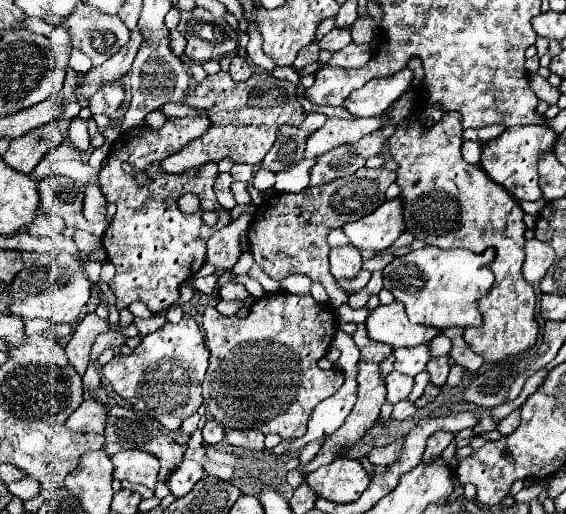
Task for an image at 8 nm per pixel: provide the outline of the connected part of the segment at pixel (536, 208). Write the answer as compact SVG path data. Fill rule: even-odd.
M541 198L540 200L531 202L531 201L522 201L520 202L520 207L525 214L530 214L533 216L538 216L542 211L542 208L546 205L546 201Z

